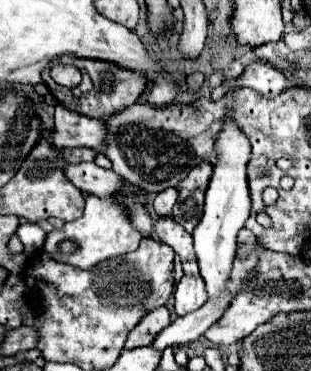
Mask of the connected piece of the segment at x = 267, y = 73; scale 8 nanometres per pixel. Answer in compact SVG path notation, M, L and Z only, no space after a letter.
M260 61L250 63L244 69L244 73L240 75L238 83L242 87L256 89L264 97L276 97L276 95L280 95L282 91L288 89L286 75L282 71L278 71L278 69L274 69L272 65L260 63Z

